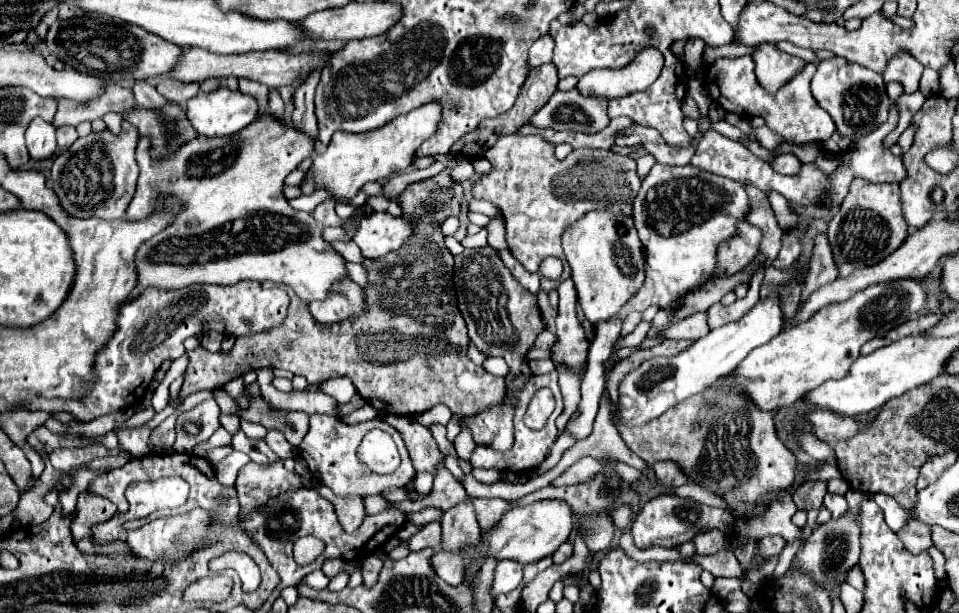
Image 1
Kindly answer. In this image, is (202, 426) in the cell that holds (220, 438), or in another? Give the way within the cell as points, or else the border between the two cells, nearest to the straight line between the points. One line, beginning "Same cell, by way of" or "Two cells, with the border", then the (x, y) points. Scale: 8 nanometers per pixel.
Two cells, with the border (193, 453), (194, 448), (199, 443), (209, 439), (220, 426)

